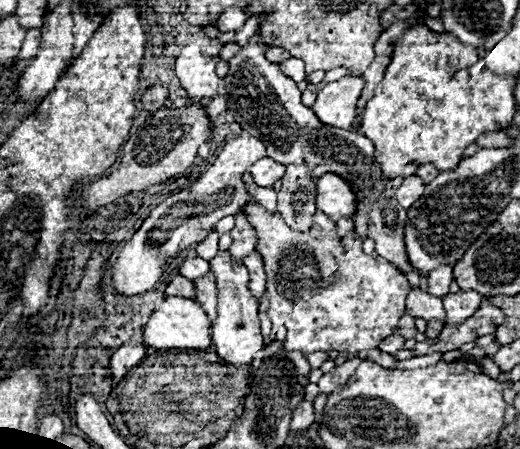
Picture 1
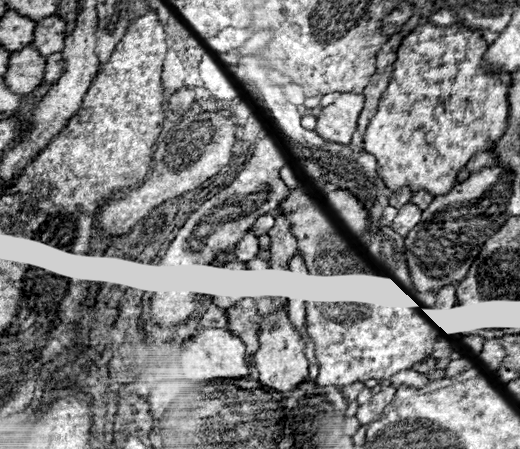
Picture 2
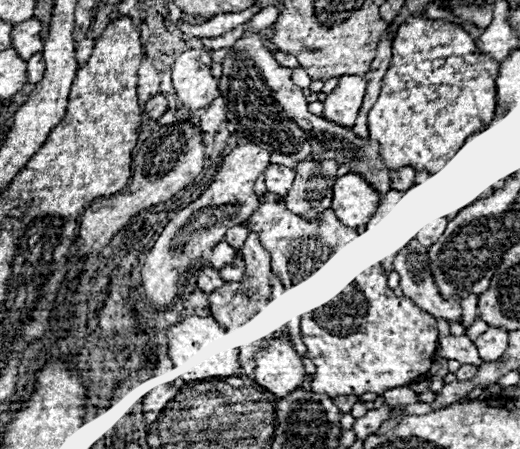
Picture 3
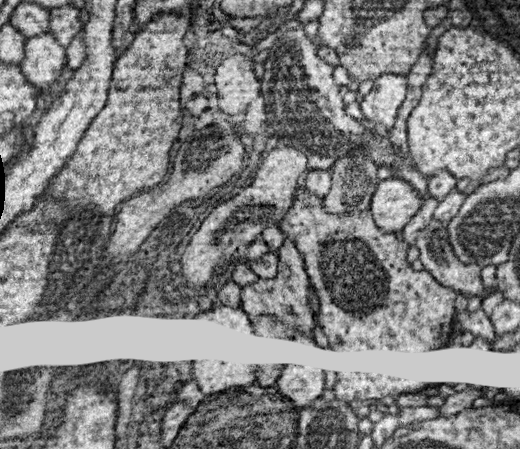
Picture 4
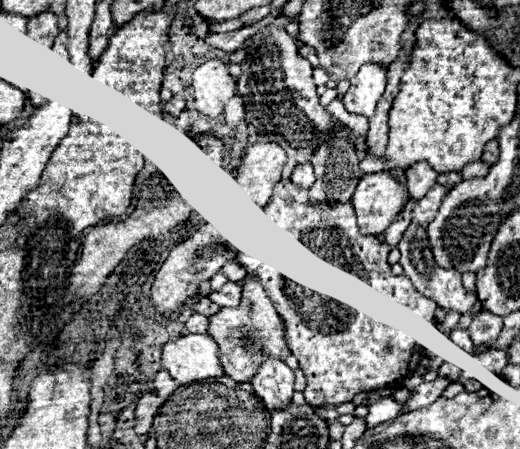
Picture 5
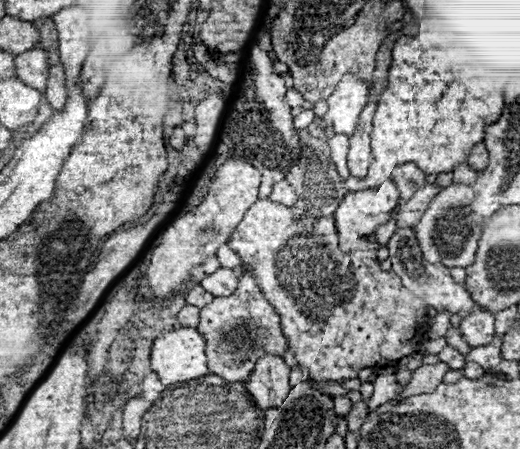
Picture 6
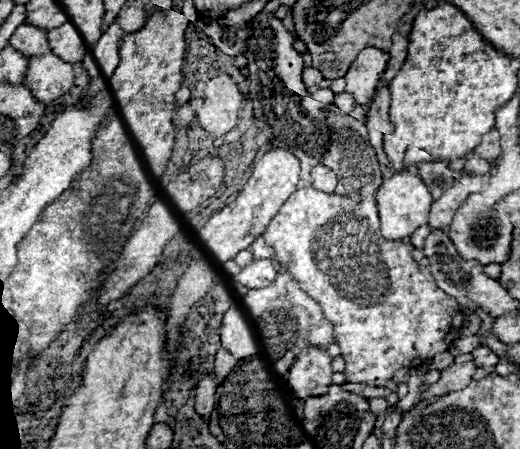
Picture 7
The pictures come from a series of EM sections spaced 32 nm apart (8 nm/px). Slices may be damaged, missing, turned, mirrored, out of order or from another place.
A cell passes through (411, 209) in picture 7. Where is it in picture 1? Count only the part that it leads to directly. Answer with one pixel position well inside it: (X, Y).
(334, 197)

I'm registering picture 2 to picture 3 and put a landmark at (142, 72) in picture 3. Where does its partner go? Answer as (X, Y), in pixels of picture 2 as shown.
(167, 66)

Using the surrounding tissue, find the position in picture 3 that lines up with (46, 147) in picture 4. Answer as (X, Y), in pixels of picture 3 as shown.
(10, 150)

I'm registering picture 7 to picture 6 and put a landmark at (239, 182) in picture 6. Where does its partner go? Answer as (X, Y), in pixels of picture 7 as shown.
(278, 172)

